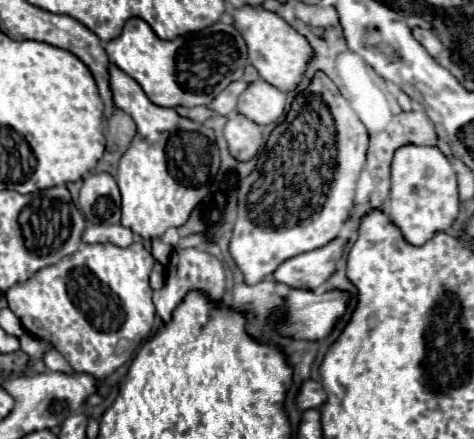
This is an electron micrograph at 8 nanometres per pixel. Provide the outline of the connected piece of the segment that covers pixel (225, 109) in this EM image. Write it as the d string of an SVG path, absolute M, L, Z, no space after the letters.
M235 81L235 83L231 83L225 91L221 91L215 99L213 99L213 103L209 105L217 115L231 115L231 113L235 113L235 109L237 109L237 99L239 99L239 95L247 89L247 81Z

